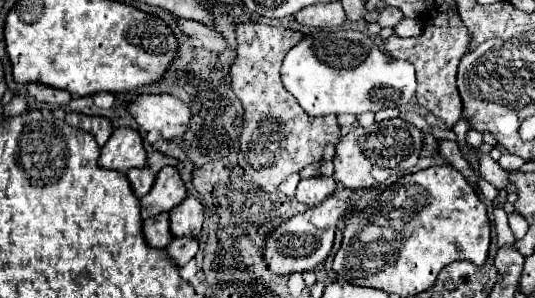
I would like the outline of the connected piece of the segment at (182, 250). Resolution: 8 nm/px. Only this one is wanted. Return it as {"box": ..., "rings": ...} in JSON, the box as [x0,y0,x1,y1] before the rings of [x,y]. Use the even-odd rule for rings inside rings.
{"box":[166,237,200,265],"rings":[[[176,237],[166,247],[166,251],[176,261],[176,265],[186,265],[198,253],[198,245],[200,245],[200,241],[194,237]]]}

